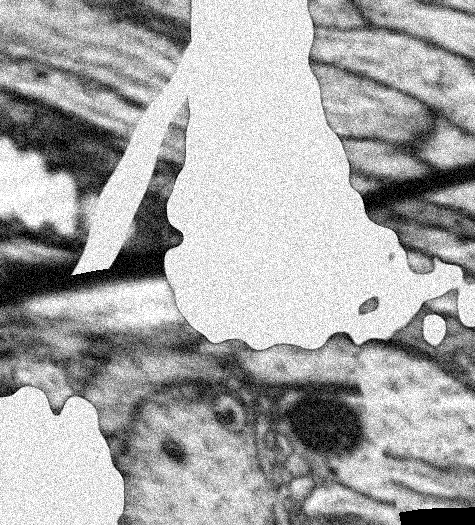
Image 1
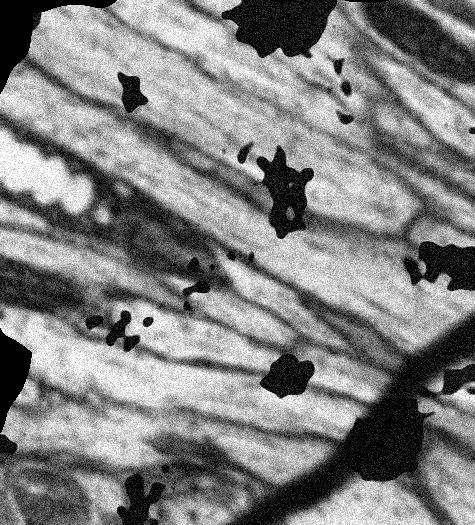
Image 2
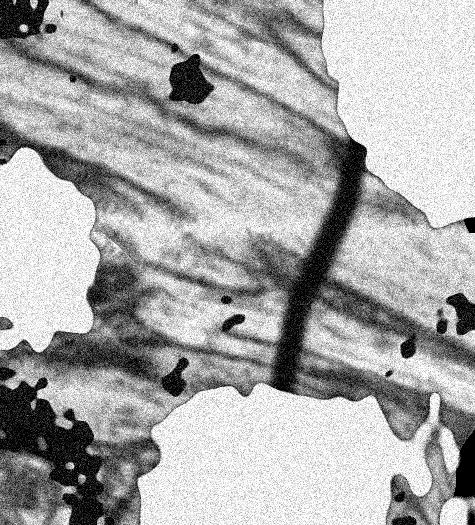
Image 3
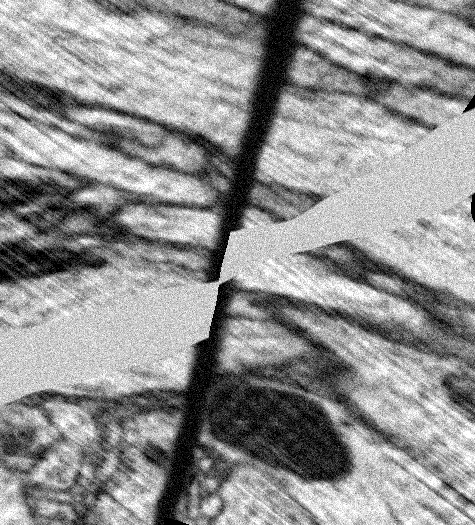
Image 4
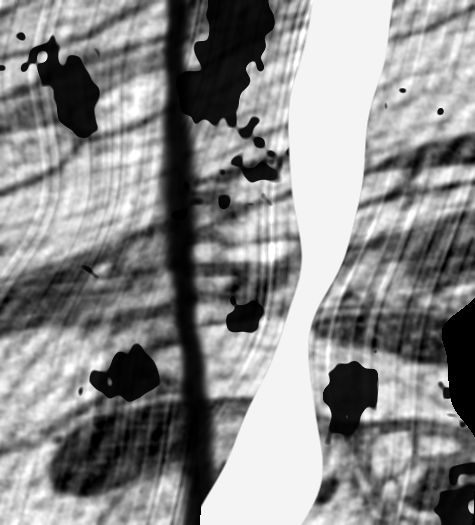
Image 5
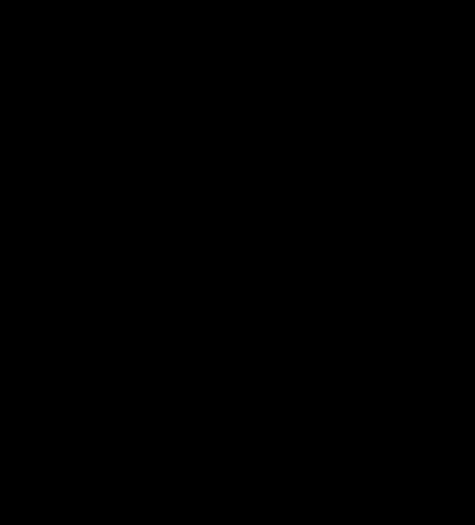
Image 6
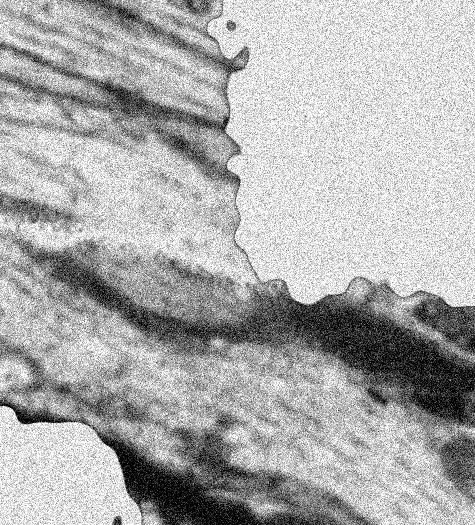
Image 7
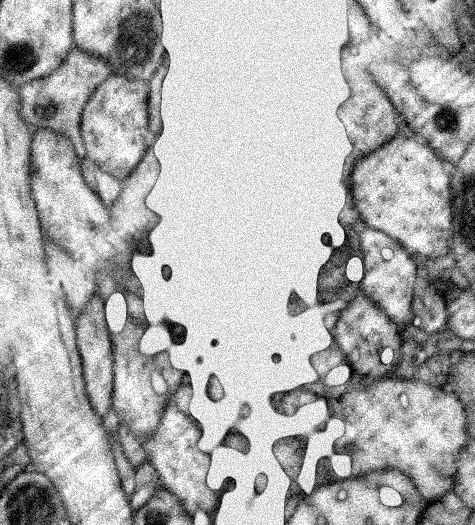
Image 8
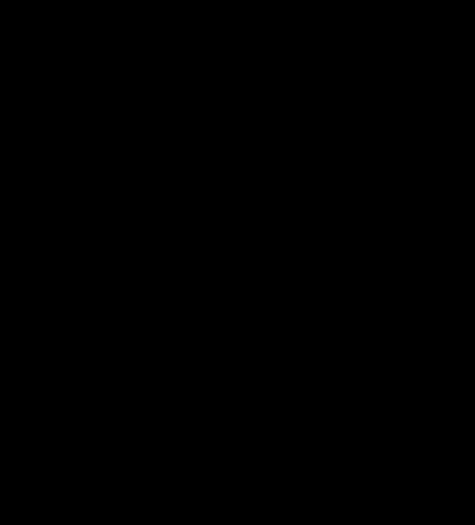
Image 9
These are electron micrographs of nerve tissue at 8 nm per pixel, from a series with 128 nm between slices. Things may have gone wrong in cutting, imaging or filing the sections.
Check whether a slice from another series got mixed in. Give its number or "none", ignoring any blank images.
8

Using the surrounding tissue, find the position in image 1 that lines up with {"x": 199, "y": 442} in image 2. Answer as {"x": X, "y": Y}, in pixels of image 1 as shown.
{"x": 192, "y": 359}

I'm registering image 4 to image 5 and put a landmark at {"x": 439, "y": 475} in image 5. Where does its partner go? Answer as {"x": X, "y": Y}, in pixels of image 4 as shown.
{"x": 33, "y": 445}

